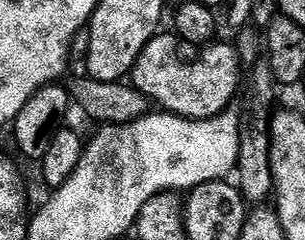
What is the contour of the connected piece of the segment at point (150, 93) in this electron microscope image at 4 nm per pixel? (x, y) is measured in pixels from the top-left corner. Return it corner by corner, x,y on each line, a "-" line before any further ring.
157,34
147,43
145,50
137,58
134,68
129,73
129,80
133,87
147,97
152,105
160,104
164,113
172,116
183,116
186,120
208,120
219,116
232,107
231,99
239,88
239,70
241,63
236,45
212,42
206,46
190,44
178,34
163,36

